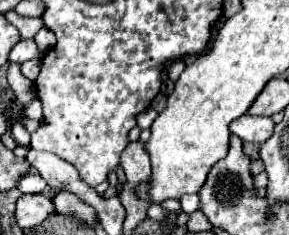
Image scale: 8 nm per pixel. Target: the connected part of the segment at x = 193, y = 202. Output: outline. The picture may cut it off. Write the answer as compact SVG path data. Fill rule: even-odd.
M188 194L188 196L182 196L180 198L180 204L182 204L182 210L184 212L196 212L196 210L200 210L200 198L198 198L198 194Z

